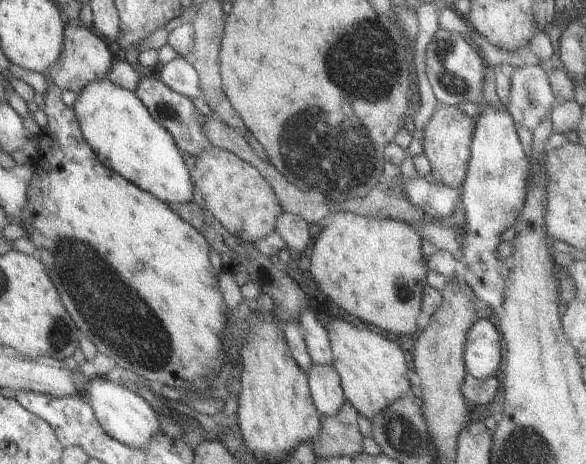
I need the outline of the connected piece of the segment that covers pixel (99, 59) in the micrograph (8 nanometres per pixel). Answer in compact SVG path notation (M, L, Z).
M67 24L64 31L64 46L61 55L46 72L46 80L61 91L70 90L79 95L88 85L103 81L114 66L117 53L91 28L82 24Z

